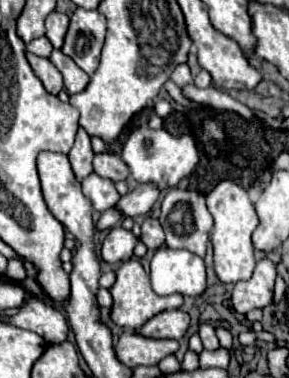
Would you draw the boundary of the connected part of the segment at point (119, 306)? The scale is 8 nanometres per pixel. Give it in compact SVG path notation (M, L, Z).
M130 258L126 262L122 262L116 268L116 282L110 288L112 298L114 298L114 306L112 306L112 320L122 326L122 328L140 328L144 322L148 322L150 318L154 318L156 314L164 312L164 310L174 310L182 306L182 296L180 294L172 294L172 296L158 296L152 286L150 286L150 278L144 270L144 266L140 264L140 260Z

